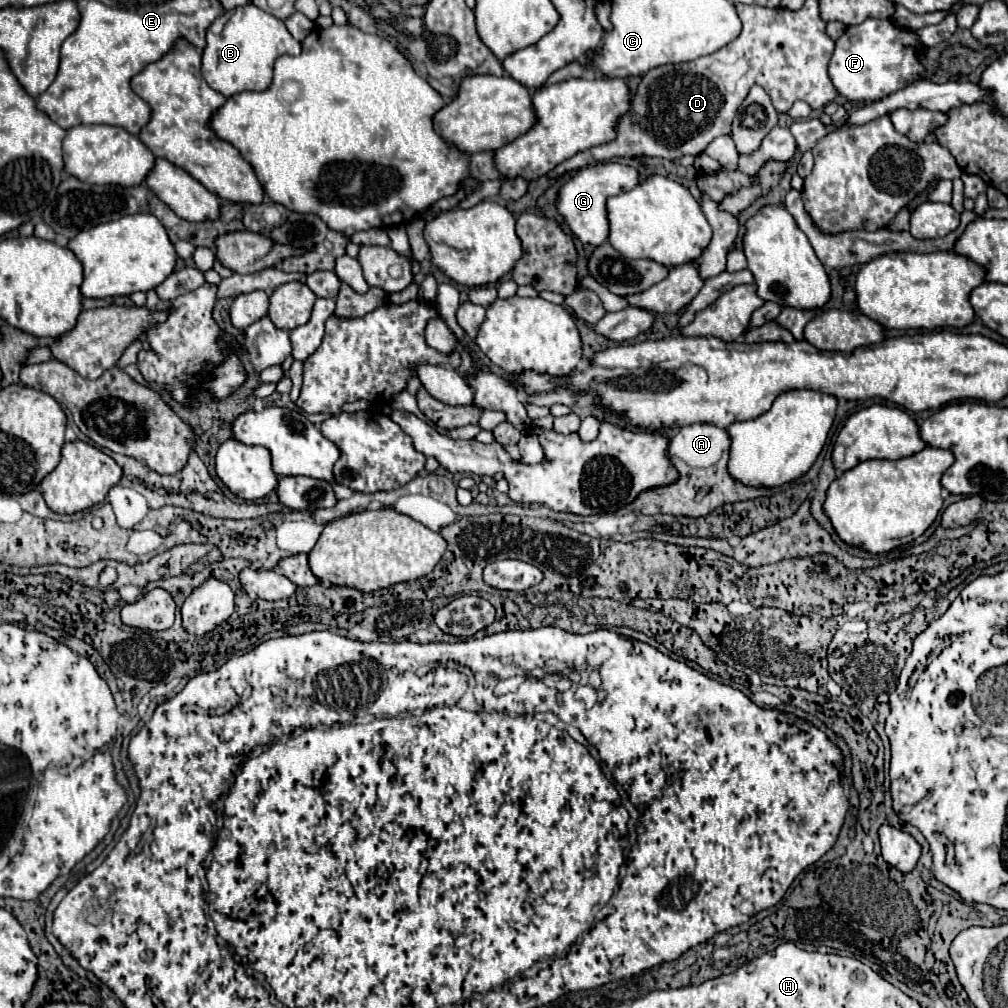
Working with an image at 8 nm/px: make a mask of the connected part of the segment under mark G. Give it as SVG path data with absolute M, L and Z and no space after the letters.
M604 162L604 164L594 164L588 168L582 168L562 186L558 202L556 202L558 212L564 216L570 230L580 238L582 244L600 246L608 240L608 234L610 234L606 200L610 196L628 192L628 190L636 188L638 184L640 184L638 170L632 166L620 164L620 162Z

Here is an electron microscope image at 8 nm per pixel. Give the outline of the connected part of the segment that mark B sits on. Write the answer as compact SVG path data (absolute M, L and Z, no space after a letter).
M254 4L226 12L210 26L206 40L208 44L202 54L202 78L206 78L210 88L218 90L226 98L246 90L268 90L272 84L276 58L284 54L300 54L300 42L292 38L284 22Z

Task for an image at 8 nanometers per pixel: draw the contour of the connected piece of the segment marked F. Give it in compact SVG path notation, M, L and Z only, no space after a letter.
M868 18L858 26L848 26L836 40L828 74L838 94L850 102L876 102L920 78L924 66L920 64L918 54L922 50L924 46L910 30L902 30L890 20Z

